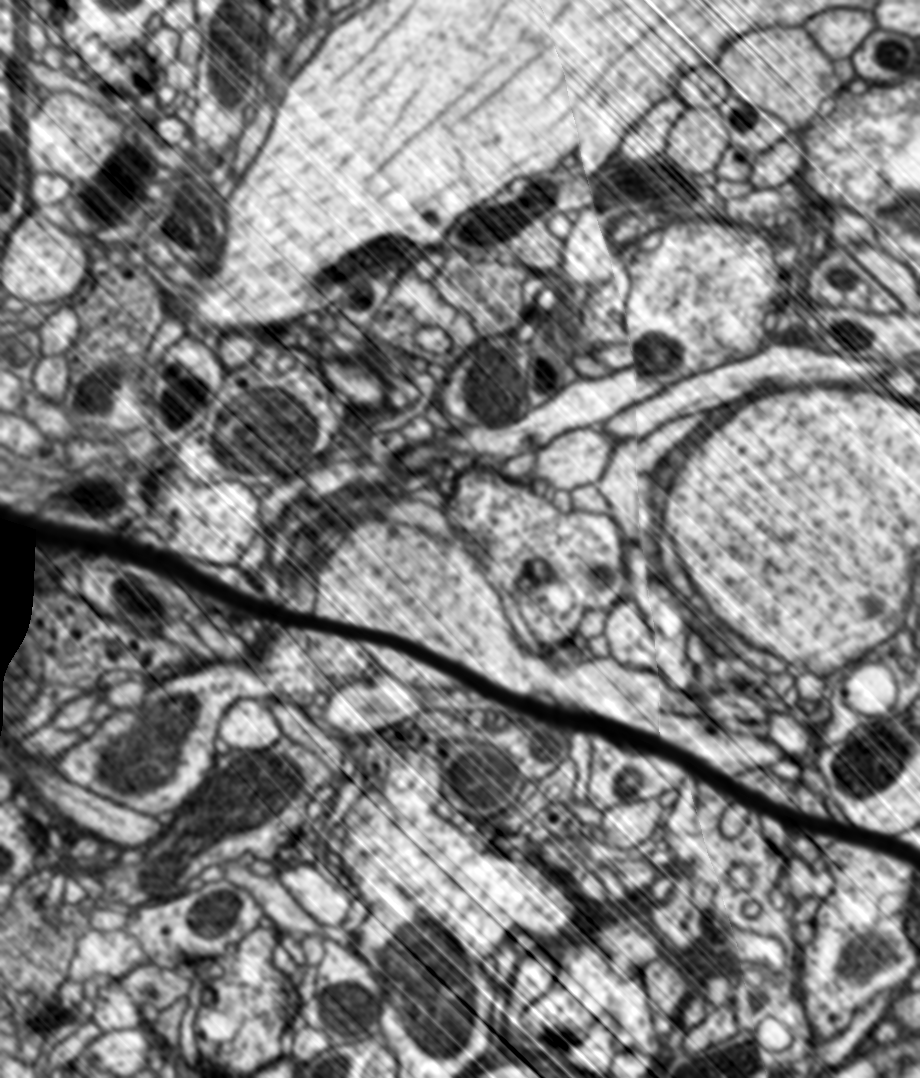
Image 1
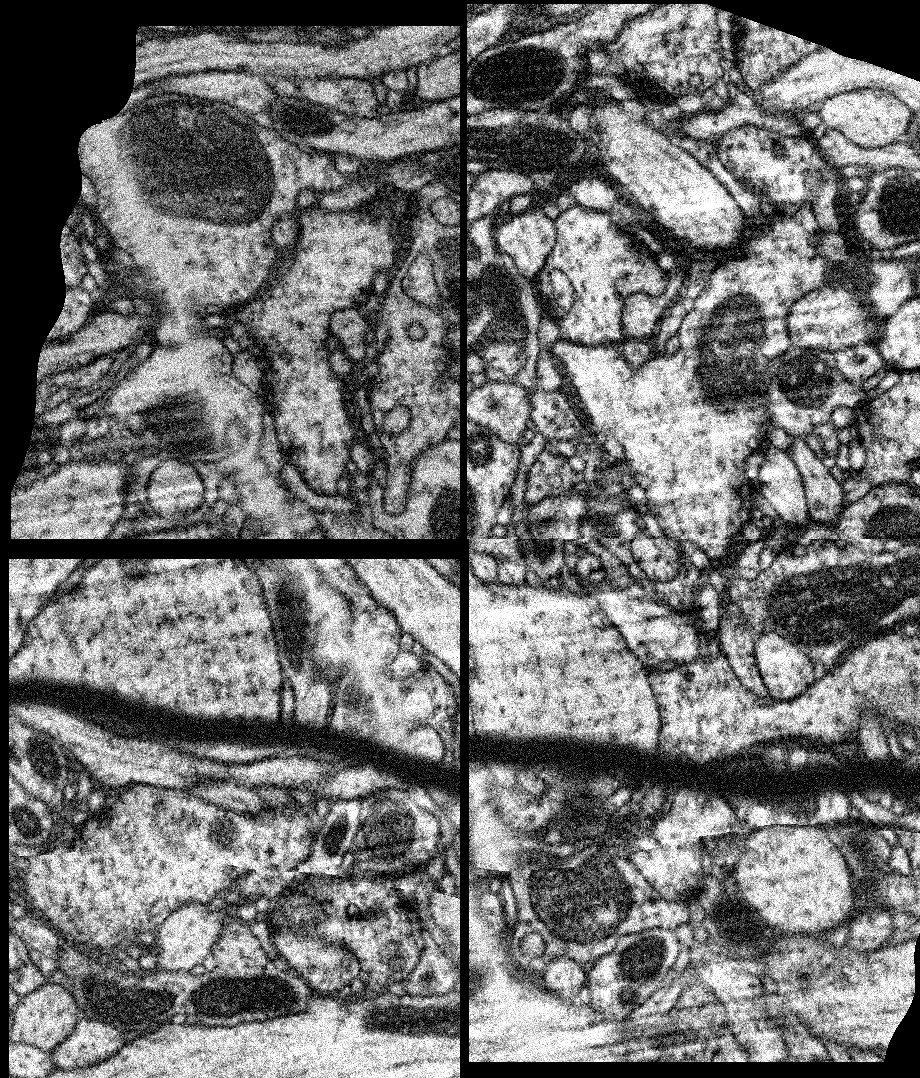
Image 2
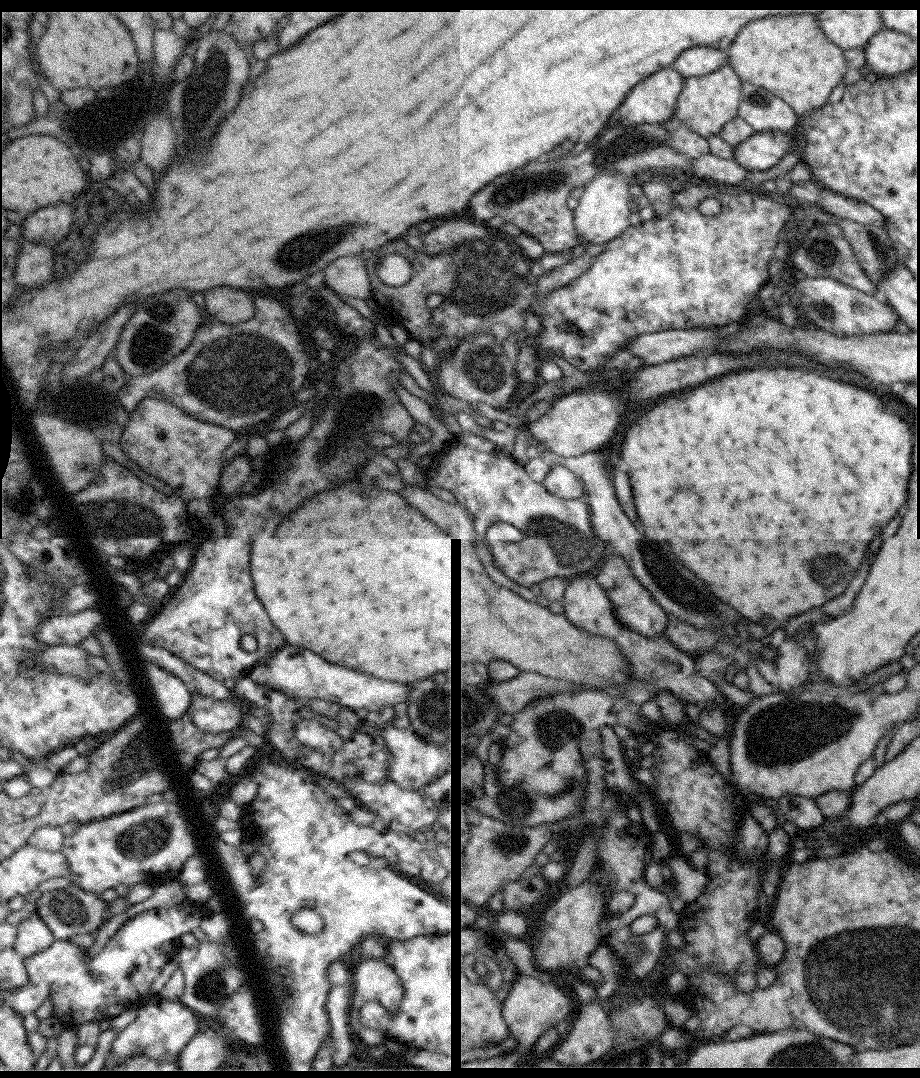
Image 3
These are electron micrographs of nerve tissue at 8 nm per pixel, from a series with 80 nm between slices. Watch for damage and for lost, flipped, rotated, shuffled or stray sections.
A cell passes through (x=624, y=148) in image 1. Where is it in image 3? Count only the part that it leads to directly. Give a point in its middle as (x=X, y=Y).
(x=652, y=101)

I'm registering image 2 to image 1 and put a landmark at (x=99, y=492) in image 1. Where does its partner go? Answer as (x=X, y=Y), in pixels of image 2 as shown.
(x=739, y=924)

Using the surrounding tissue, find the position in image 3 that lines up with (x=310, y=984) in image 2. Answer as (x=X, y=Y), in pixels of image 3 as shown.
(x=463, y=219)

